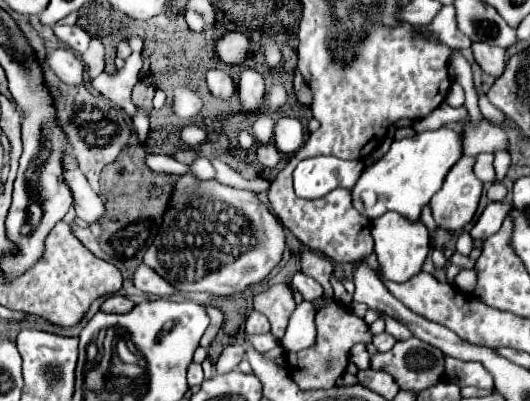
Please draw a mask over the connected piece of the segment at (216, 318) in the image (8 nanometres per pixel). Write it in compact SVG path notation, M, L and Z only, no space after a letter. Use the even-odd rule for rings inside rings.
M206 307L206 313L208 313L208 317L210 317L210 325L208 325L206 333L204 333L202 339L200 339L200 345L202 345L202 347L208 347L208 345L212 343L212 339L216 337L216 333L218 333L218 329L220 329L220 325L222 325L222 311L220 311L220 309Z

